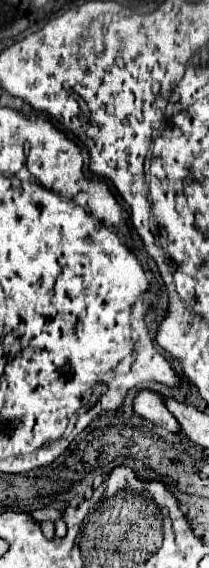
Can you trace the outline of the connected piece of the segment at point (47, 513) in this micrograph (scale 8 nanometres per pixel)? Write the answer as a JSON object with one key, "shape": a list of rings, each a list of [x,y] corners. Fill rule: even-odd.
{"shape":[[[41,508],[41,510],[29,512],[29,516],[33,516],[35,522],[43,522],[43,520],[57,520],[57,518],[61,518],[61,512],[55,510],[55,508]]]}

